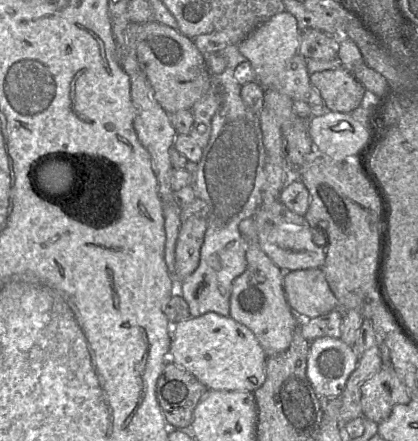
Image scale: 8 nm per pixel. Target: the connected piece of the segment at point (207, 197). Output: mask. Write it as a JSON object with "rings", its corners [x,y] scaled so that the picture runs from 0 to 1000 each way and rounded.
{"rings":[[[548,102],[533,116],[517,118],[543,136],[533,166],[505,170],[505,184],[531,200],[531,236],[507,268],[505,306],[486,336],[483,358],[474,370],[471,395],[462,417],[469,447],[498,467],[495,519],[478,569],[478,594],[471,610],[445,633],[426,637],[423,660],[450,689],[455,719],[476,719],[512,707],[529,717],[550,717],[550,671],[560,635],[591,610],[589,571],[593,544],[572,524],[579,499],[605,494],[622,463],[627,429],[634,417],[636,342],[622,270],[591,245],[577,222],[577,193],[560,175],[560,161],[589,132],[572,118],[567,102]]]}

